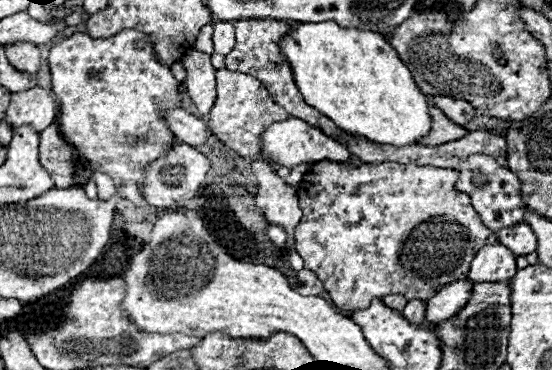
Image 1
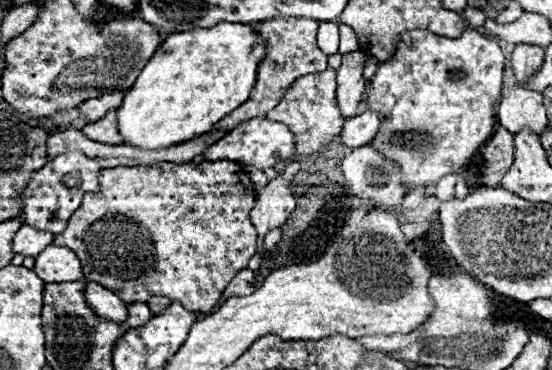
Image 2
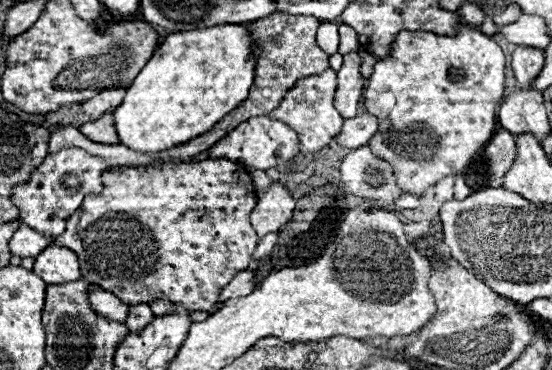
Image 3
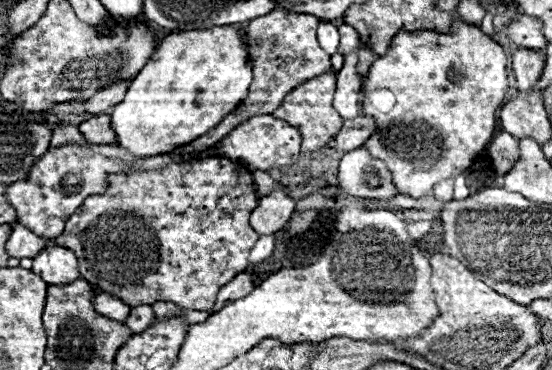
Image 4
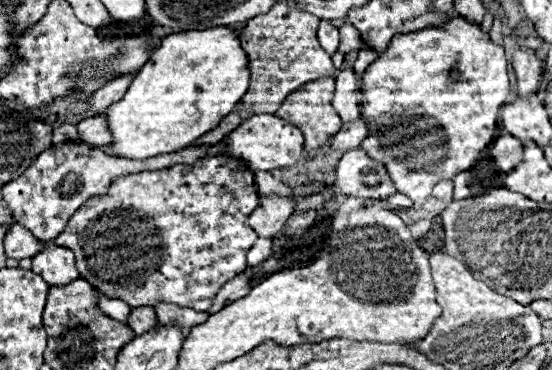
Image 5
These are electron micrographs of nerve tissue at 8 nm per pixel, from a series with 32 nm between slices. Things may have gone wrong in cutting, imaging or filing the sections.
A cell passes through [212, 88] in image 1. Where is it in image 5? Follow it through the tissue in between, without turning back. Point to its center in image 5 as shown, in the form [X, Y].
[346, 99]

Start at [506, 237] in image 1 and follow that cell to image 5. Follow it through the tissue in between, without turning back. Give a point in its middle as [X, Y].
[20, 244]

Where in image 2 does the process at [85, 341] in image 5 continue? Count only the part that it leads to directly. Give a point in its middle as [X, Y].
[84, 345]

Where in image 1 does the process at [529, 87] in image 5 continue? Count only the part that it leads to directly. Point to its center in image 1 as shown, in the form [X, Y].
[25, 56]

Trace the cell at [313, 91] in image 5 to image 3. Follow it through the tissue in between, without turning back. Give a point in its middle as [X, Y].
[310, 109]

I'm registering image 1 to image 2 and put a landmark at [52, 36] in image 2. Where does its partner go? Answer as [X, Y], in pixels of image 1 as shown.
[499, 36]

